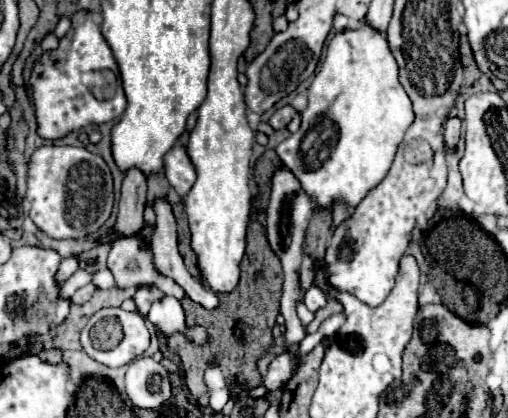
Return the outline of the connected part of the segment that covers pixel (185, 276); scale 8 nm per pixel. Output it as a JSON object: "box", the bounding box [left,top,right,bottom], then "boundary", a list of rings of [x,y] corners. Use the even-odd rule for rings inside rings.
{"box":[152,197,218,309],"boundary":[[[156,197],[154,201],[154,211],[156,211],[156,231],[152,235],[152,251],[154,251],[154,265],[158,273],[172,277],[184,291],[186,295],[200,303],[206,309],[218,307],[218,297],[210,291],[204,289],[202,283],[198,283],[186,269],[184,259],[180,257],[178,251],[178,237],[176,237],[176,219],[172,213],[172,205]]]}

